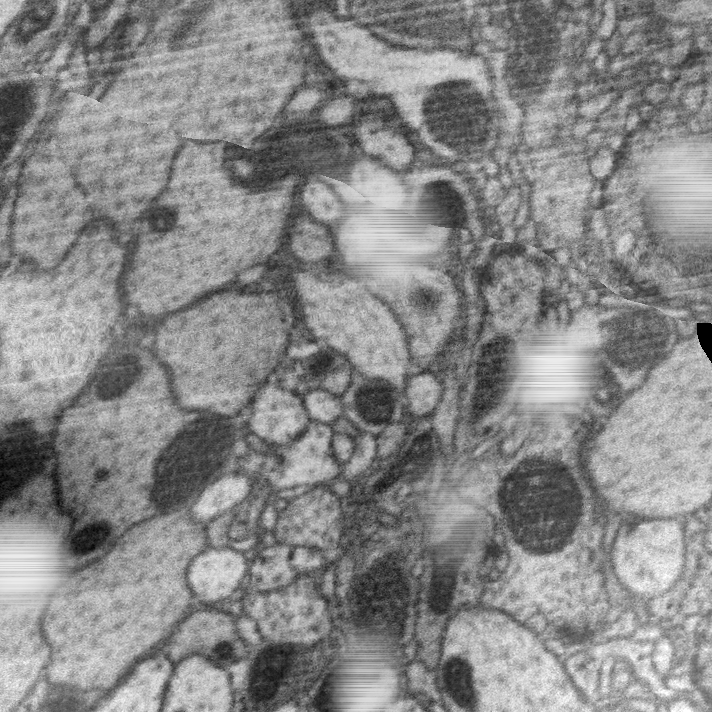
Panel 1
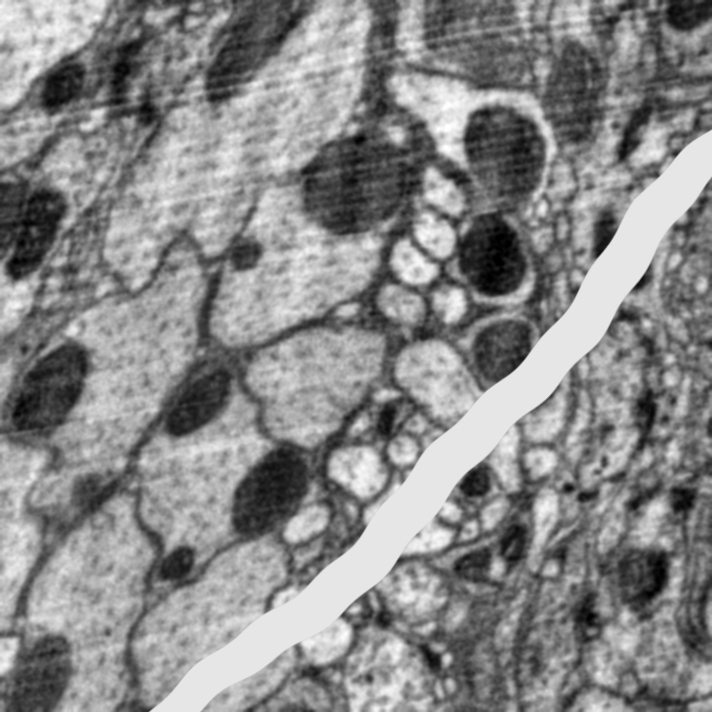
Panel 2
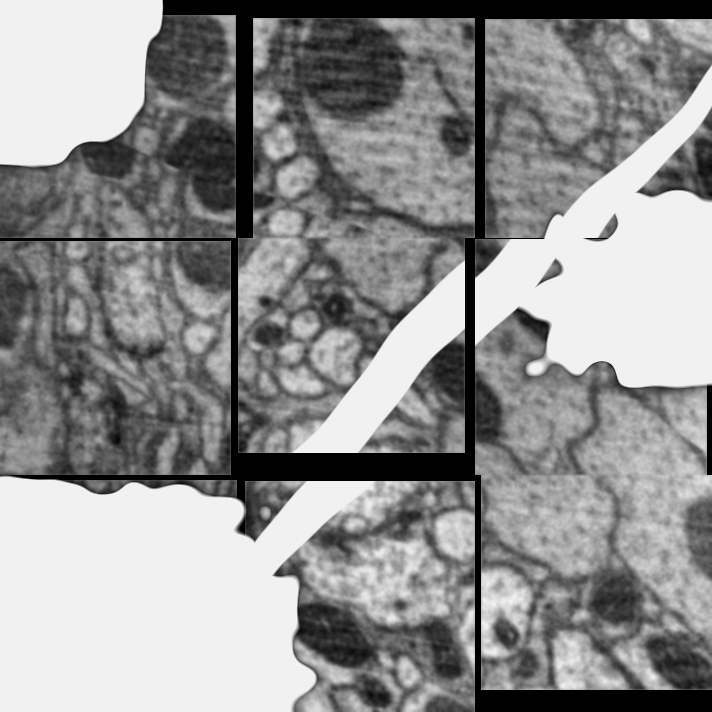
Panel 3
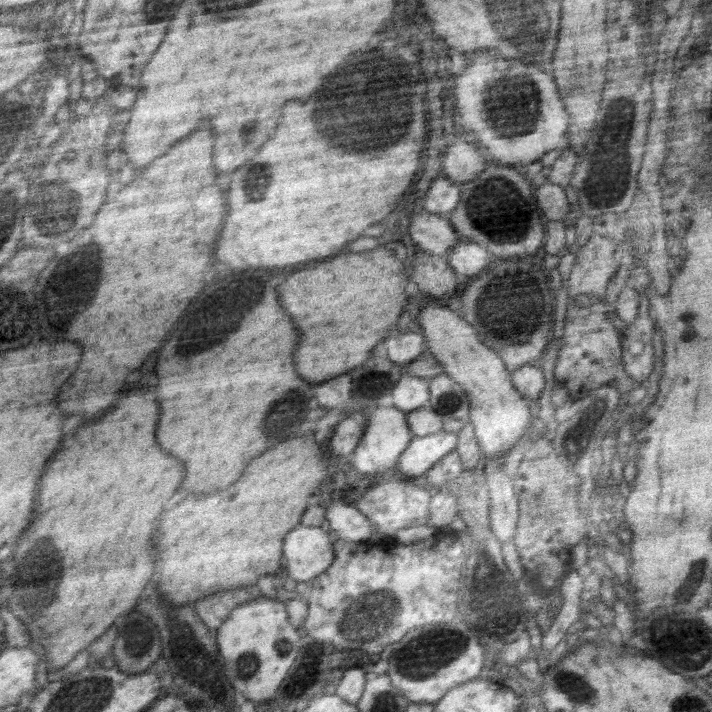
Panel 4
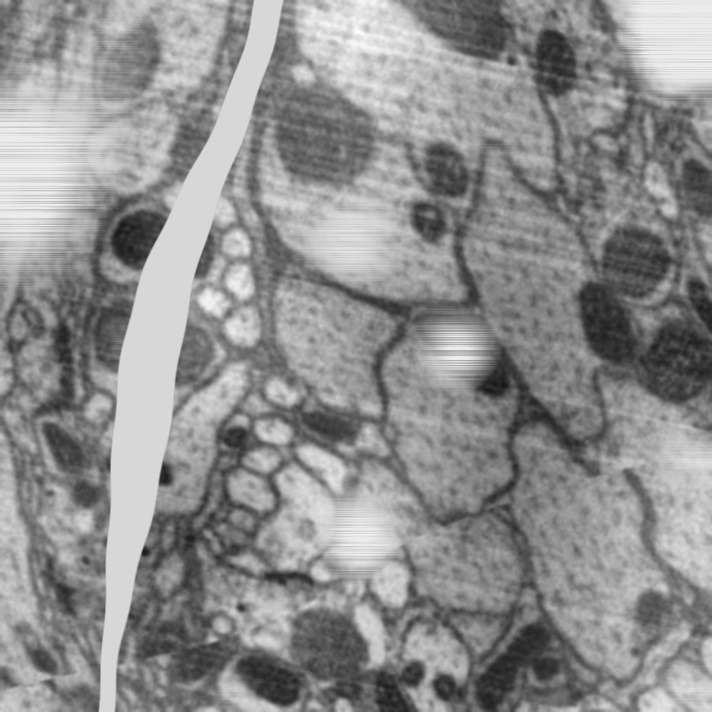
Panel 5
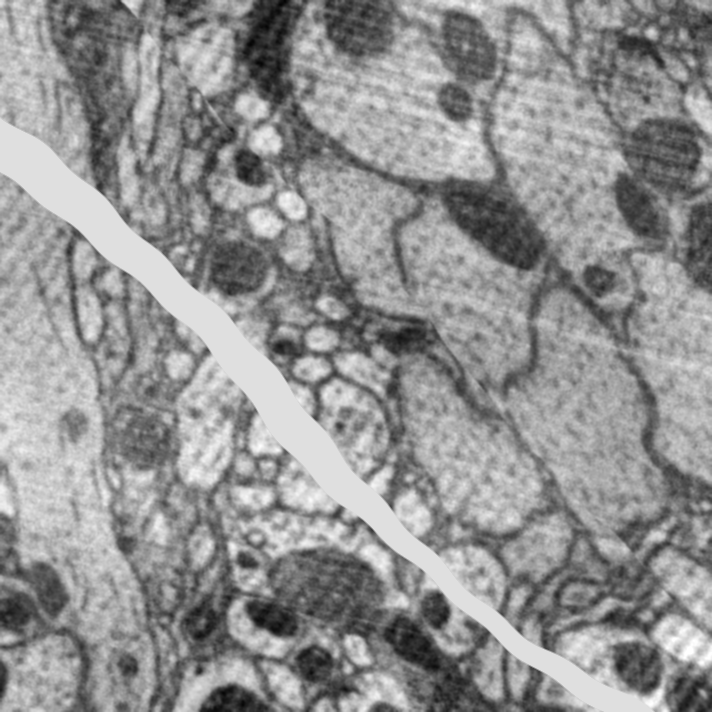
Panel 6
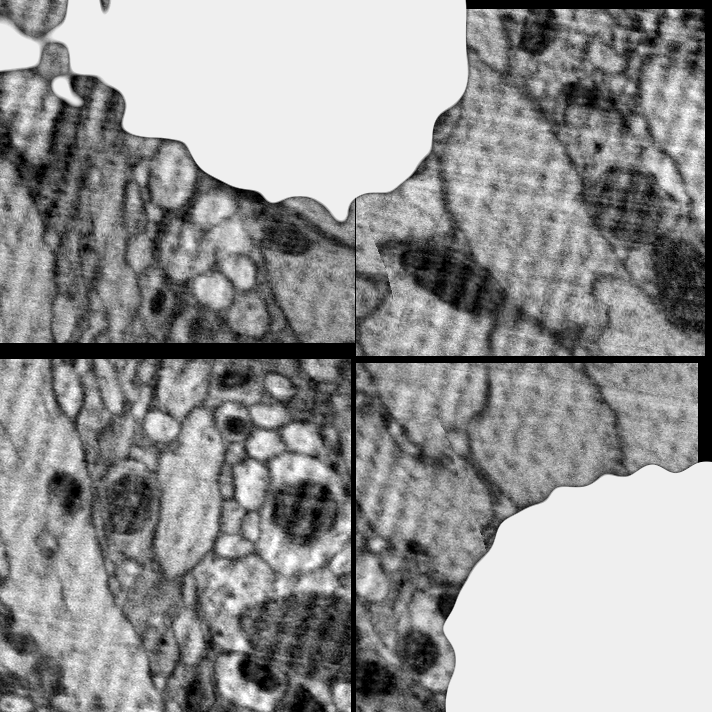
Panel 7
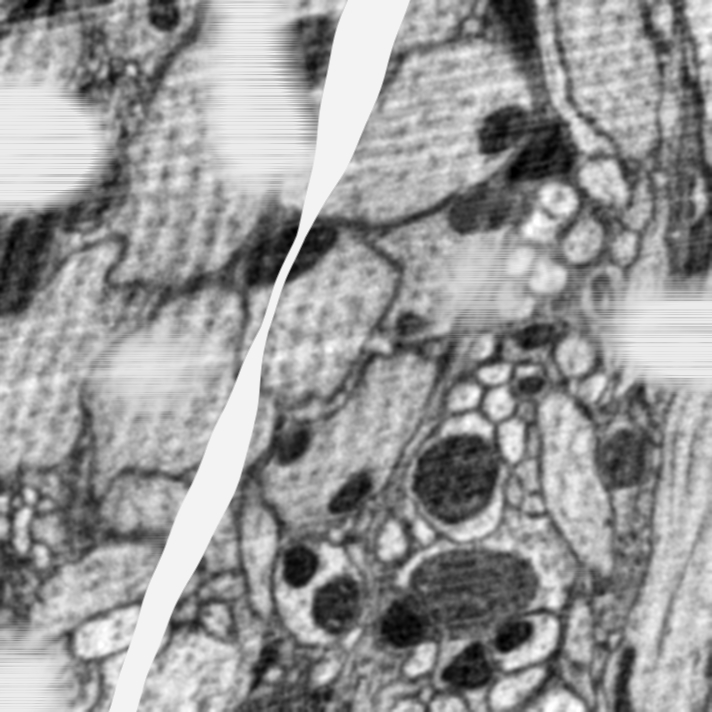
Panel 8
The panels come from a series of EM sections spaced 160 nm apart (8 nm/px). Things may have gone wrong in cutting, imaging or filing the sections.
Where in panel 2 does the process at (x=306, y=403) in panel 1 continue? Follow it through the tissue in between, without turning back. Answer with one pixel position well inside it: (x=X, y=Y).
(x=401, y=450)

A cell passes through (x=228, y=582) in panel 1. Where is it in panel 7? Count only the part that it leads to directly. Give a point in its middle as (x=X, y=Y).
(x=366, y=579)

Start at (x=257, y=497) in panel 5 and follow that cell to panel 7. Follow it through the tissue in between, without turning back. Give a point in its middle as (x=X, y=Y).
(x=252, y=478)

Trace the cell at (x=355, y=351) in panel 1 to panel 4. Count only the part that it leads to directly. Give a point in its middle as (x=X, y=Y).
(x=499, y=417)

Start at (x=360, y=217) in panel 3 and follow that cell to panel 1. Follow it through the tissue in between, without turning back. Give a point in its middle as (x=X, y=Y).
(x=217, y=351)

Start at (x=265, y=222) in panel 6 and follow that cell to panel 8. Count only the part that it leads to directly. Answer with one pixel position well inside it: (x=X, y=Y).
(x=548, y=277)

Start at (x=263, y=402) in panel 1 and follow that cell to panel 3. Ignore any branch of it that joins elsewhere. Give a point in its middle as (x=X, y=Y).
(x=336, y=351)

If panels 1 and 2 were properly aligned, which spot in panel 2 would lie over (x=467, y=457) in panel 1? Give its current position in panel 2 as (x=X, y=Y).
(x=565, y=523)

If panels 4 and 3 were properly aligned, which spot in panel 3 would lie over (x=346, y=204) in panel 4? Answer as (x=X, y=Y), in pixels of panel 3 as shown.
(x=360, y=161)

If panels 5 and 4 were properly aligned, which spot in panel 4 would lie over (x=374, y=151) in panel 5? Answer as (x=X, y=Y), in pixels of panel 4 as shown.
(x=326, y=111)

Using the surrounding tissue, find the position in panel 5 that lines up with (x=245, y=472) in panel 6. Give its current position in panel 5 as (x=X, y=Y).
(x=210, y=535)

